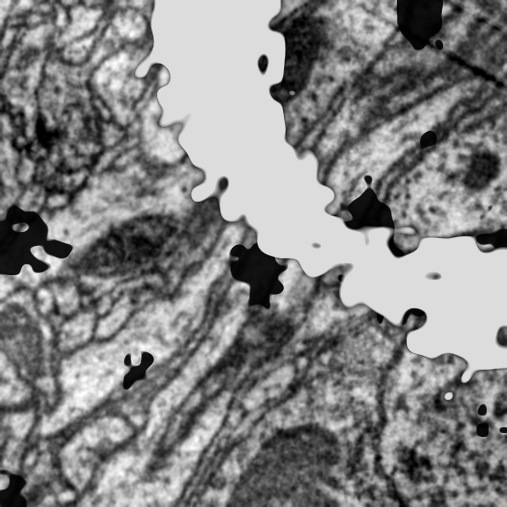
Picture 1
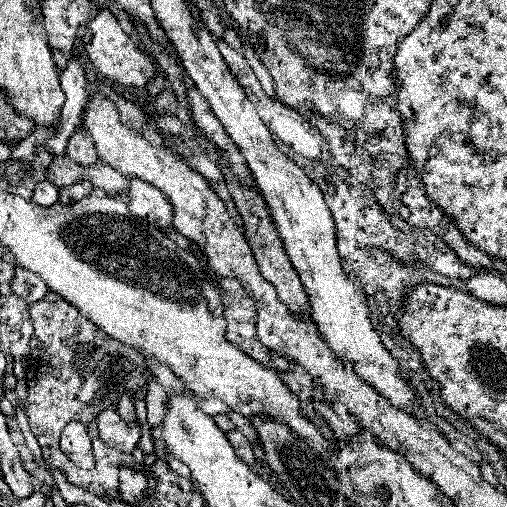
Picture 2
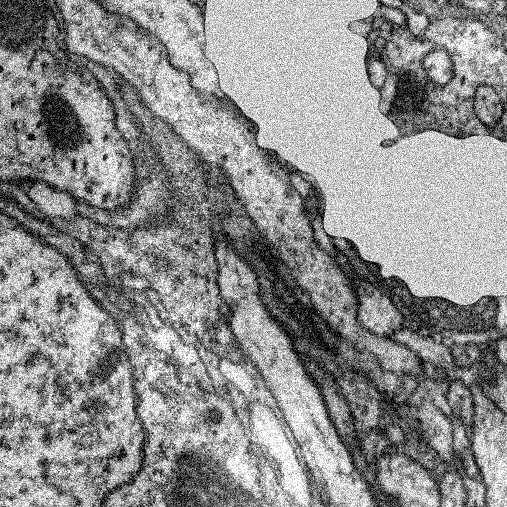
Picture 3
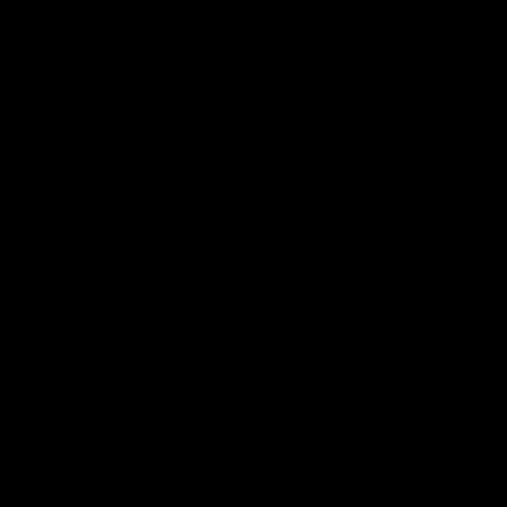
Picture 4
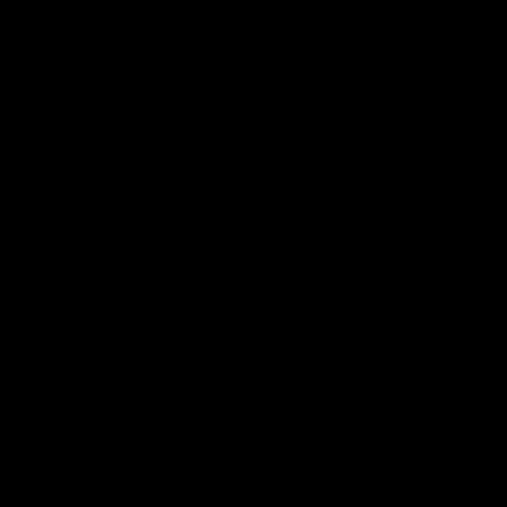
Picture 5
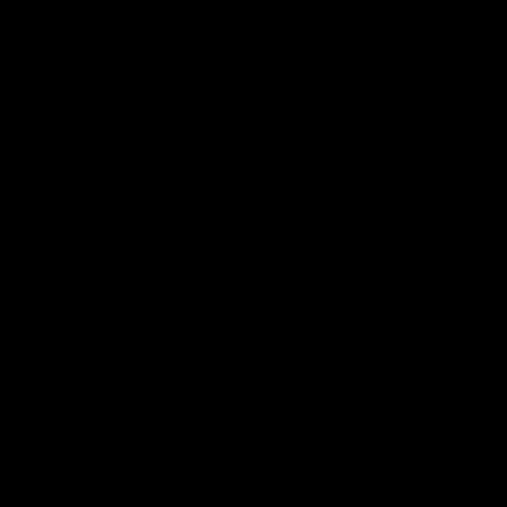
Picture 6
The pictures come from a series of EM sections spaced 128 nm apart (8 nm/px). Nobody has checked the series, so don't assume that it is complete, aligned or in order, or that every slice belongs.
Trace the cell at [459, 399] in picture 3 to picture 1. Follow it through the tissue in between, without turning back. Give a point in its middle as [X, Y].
[77, 330]

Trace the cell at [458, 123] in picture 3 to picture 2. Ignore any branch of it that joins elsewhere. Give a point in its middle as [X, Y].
[73, 370]

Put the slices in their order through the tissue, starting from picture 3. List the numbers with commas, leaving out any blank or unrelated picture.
3, 2, 1

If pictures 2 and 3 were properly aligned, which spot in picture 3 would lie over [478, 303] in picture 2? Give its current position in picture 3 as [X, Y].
[79, 204]

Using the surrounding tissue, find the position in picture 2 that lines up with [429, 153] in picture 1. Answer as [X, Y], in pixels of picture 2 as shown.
[428, 368]

